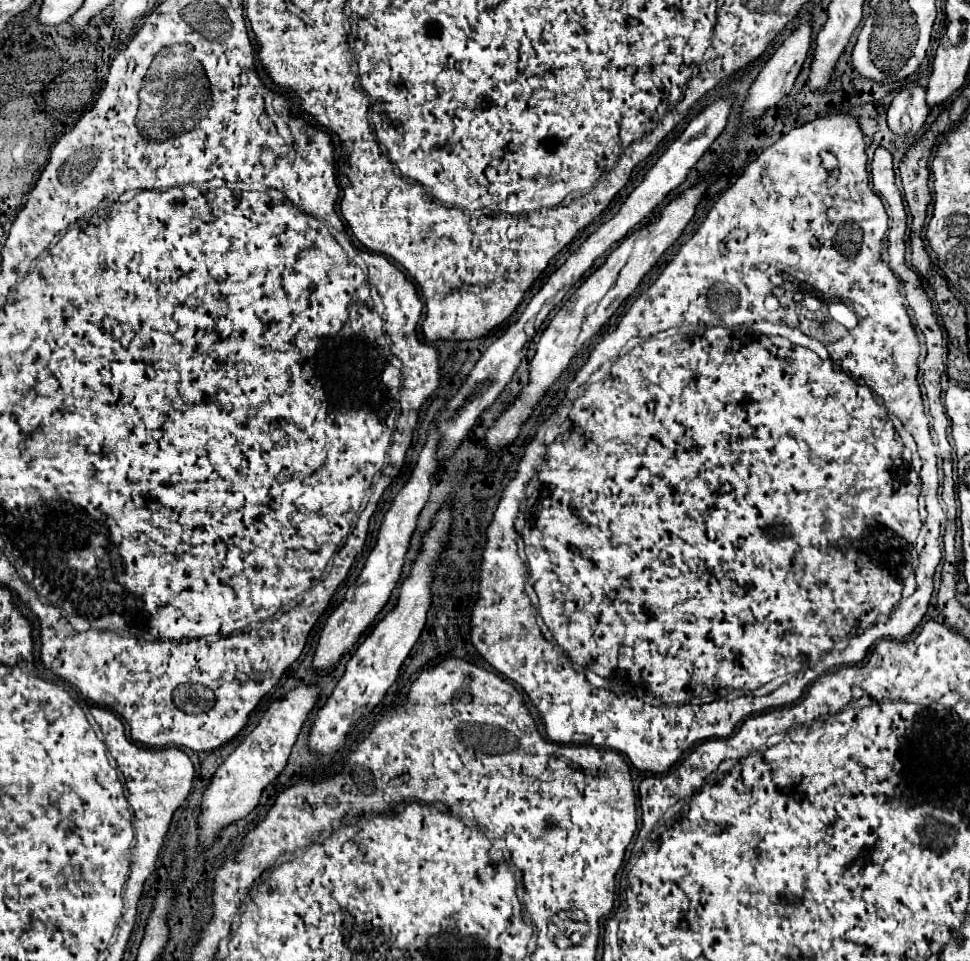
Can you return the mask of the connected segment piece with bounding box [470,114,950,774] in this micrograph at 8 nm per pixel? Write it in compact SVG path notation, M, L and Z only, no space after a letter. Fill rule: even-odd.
M830 114L830 116L824 116L824 118L818 118L818 120L814 120L814 122L808 122L808 124L804 124L804 126L798 126L798 128L794 128L794 130L790 130L790 132L788 132L788 134L784 134L784 136L782 136L782 138L780 138L780 140L778 140L778 142L776 142L776 144L772 144L772 146L770 146L770 148L766 148L766 150L764 150L764 152L762 152L762 154L760 154L760 156L758 156L758 158L756 158L756 160L754 160L754 162L752 162L752 164L750 164L750 166L748 166L748 168L746 168L746 170L744 170L744 174L742 174L742 176L740 176L740 178L738 178L738 180L736 180L736 184L732 184L732 186L730 186L730 188L728 188L728 190L726 190L726 192L724 192L724 194L722 194L722 196L720 196L720 198L718 198L718 202L716 202L716 204L714 204L714 206L712 206L712 210L710 210L710 212L708 212L708 216L706 216L706 218L704 218L704 222L702 222L702 224L700 224L700 228L698 228L698 232L696 232L696 234L694 234L694 236L692 236L692 238L690 238L690 240L686 240L686 242L684 242L684 246L682 246L682 248L680 248L680 250L678 250L678 254L676 254L676 256L674 256L674 258L672 258L672 260L670 260L670 262L668 262L668 264L666 264L666 268L664 268L664 270L662 270L662 274L660 274L660 276L658 276L658 278L656 278L656 282L654 282L654 284L652 284L652 286L650 286L650 288L648 288L648 290L646 290L646 292L644 292L644 294L640 294L640 298L638 298L638 300L636 300L636 302L634 302L634 304L632 304L632 308L630 308L630 310L628 310L628 312L626 312L626 316L624 316L624 318L622 318L622 320L620 320L620 324L618 324L618 325L617 325L617 327L616 327L616 329L615 329L615 330L614 330L614 331L613 331L613 332L612 332L612 333L606 333L606 334L605 334L605 335L604 335L604 337L602 337L602 339L601 339L601 340L600 340L600 342L599 342L599 343L598 343L598 344L597 344L597 345L596 345L596 347L595 347L595 348L594 348L594 349L593 349L593 350L592 350L592 352L591 352L591 354L590 354L590 360L587 360L587 362L586 362L586 363L585 363L585 364L584 364L584 365L583 365L583 366L582 366L582 368L581 368L581 369L580 369L580 370L579 370L579 371L578 371L578 372L577 372L577 374L576 374L576 376L575 376L575 378L574 378L574 379L573 379L573 381L572 381L572 384L570 384L570 386L568 386L568 388L566 388L566 390L562 390L562 386L560 386L560 392L566 392L566 398L568 398L568 399L570 399L570 400L572 400L572 408L570 408L570 414L568 414L568 418L566 418L566 420L564 420L564 422L562 422L562 424L560 424L560 426L558 426L558 436L556 436L556 438L554 438L554 440L552 440L552 442L550 442L550 444L548 444L548 442L546 442L546 444L544 444L544 446L546 446L546 452L544 452L544 458L542 458L542 460L540 460L540 466L536 466L536 464L538 464L538 456L540 456L540 452L538 452L538 446L536 446L536 442L534 442L534 444L532 444L532 446L530 446L530 450L528 450L528 452L526 452L526 456L524 456L524 458L522 458L522 462L520 462L520 464L518 464L518 470L516 470L516 476L514 476L514 480L512 480L512 482L510 482L510 484L508 484L508 488L506 488L506 490L504 490L504 494L502 494L502 500L500 500L500 504L498 504L498 510L496 510L496 514L494 514L494 520L492 520L492 524L490 524L490 528L488 528L488 542L486 542L486 550L484 550L484 556L482 556L482 566L480 566L480 598L478 598L478 602L476 602L476 606L474 606L474 608L472 608L472 618L470 618L470 638L472 638L472 644L474 644L474 646L476 646L476 650L478 650L478 652L480 652L480 654L482 654L482 656L484 656L484 658L486 658L486 662L488 662L488 664L490 664L490 666L492 666L492 668L494 668L494 670L496 670L496 672L500 672L500 674L502 674L502 676L506 676L506 678L508 678L508 680L512 680L512 682L516 682L516 684L518 684L518 686L520 686L520 688L522 688L522 690L524 690L524 692L526 692L526 694L528 694L528 698L530 698L530 702L532 702L532 704L534 704L534 706L536 706L536 708L538 708L538 712L540 712L540 716L542 716L542 720L544 720L544 726L546 726L546 734L548 734L548 738L550 738L550 740L552 740L552 742L558 742L558 744L572 744L572 745L573 745L573 744L574 744L574 745L579 745L579 744L580 744L580 745L581 745L581 744L582 744L582 745L587 745L587 744L590 744L590 745L591 745L591 746L596 746L596 747L603 747L603 748L610 748L610 750L616 750L616 752L620 752L620 754L624 754L624 756L626 756L626 758L628 758L628 760L630 760L630 762L632 762L632 764L634 764L634 766L636 766L636 768L638 768L638 770L646 770L646 772L656 772L656 774L664 774L664 772L668 772L668 770L670 770L670 768L672 768L672 766L674 766L674 764L676 764L676 762L678 762L678 760L680 760L680 758L682 758L682 756L684 756L684 754L686 754L686 752L688 752L688 750L690 750L690 748L692 748L692 746L694 746L694 744L696 744L696 742L700 742L700 740L708 740L708 738L728 738L728 736L730 736L730 734L732 734L732 732L734 732L734 728L736 728L736 726L738 726L738 724L740 724L740 720L744 720L744 718L748 718L748 716L752 716L752 714L758 714L758 712L764 712L764 710L768 710L768 708L778 708L778 706L786 706L786 704L792 704L792 702L796 702L796 700L798 700L798 698L800 698L800 696L802 696L802 692L804 692L804 688L806 688L806 686L808 686L808 684L812 684L812 682L814 682L814 680L816 680L816 678L820 678L820 676L822 676L822 674L824 674L824 672L828 672L828 670L832 670L832 668L838 668L838 666L844 666L844 664L856 664L856 662L862 662L862 660L864 660L864 656L866 656L866 652L868 652L868 648L870 648L870 646L872 646L872 644L876 644L876 642L878 642L878 640L882 640L882 638L894 638L894 640L902 640L902 638L906 638L906 636L908 636L908 634L910 634L910 632L912 632L912 630L914 630L914 628L916 628L916 626L918 626L918 622L920 622L920 620L922 620L922 616L924 616L924 614L926 614L926 610L928 610L928 602L930 602L930 598L932 598L932 592L934 592L934 574L936 574L936 568L937 568L937 566L938 566L938 565L939 565L939 563L940 563L940 562L941 562L941 560L942 560L942 557L943 557L943 555L942 555L942 551L941 551L941 549L940 549L940 545L941 545L941 541L942 541L942 540L943 540L943 536L944 536L944 532L945 532L945 526L946 526L946 522L948 522L948 512L950 512L950 511L948 511L948 504L949 504L949 503L945 503L945 502L944 502L944 501L943 501L943 498L942 498L942 492L943 492L943 487L942 487L942 485L943 485L943 478L944 478L944 466L943 466L943 464L944 464L944 461L945 461L945 460L944 460L944 459L943 459L943 458L942 458L942 457L941 457L941 456L940 456L940 455L939 455L939 454L938 454L938 452L937 452L937 449L936 449L936 447L937 447L937 443L935 443L935 441L934 441L934 440L932 440L932 437L931 437L931 434L930 434L930 428L931 428L931 433L932 433L932 427L931 427L931 423L930 423L930 422L929 422L929 421L930 421L930 419L929 419L929 417L927 417L927 415L926 415L926 414L924 414L924 404L922 404L922 394L920 394L920 388L918 388L918 380L916 380L916 376L918 376L918 362L919 362L919 358L920 358L920 356L922 356L922 355L924 355L924 356L925 356L925 357L924 357L924 358L922 358L922 359L921 359L921 363L924 363L924 366L926 366L926 362L924 362L924 360L940 360L940 364L938 364L938 366L942 366L942 372L940 372L940 376L938 376L938 378L940 378L940 377L941 377L941 374L942 374L942 373L943 373L943 372L944 372L944 370L945 370L945 362L944 362L944 358L928 358L928 354L926 354L926 352L927 352L927 351L928 351L928 350L927 350L927 349L926 349L926 336L924 336L924 334L922 334L922 331L921 331L921 330L920 330L920 329L918 329L918 326L917 326L917 327L916 327L916 318L914 318L914 316L911 316L911 314L910 314L910 313L912 313L912 312L914 312L914 310L908 310L908 304L906 304L906 296L904 296L904 294L906 294L906 292L904 292L904 288L902 288L902 280L900 280L900 278L898 278L898 276L896 276L896 274L895 274L895 276L894 276L894 274L892 274L892 271L893 271L893 270L890 270L890 268L888 268L888 266L889 266L889 262L890 262L890 261L889 261L889 260L888 260L888 262L887 262L887 264L884 264L884 262L882 262L882 258L880 258L880 250L882 250L882 240L884 240L884 236L886 236L886 230L888 230L888 229L889 229L889 224L888 224L888 222L889 222L889 221L888 221L888 216L886 216L886 210L884 210L884 204L882 204L882 200L880 200L880 198L878 198L878 196L876 196L876 194L874 194L874 192L872 192L872 190L870 190L870 180L868 180L868 170L866 170L866 162L868 162L868 158L866 158L866 150L864 150L864 140L862 140L862 138L864 138L864 134L862 134L862 130L860 130L860 126L858 126L858 122L856 122L856 120L854 120L854 118L852 118L852 116L838 116L838 114ZM828 154L830 154L830 156L832 156L832 166L830 166L830 164L828 164L828 162L824 162L824 156L828 156ZM838 228L840 228L840 252L838 252L838 246L836 246L836 234L838 234ZM772 272L778 272L778 274L790 274L790 276L794 276L794 278L796 278L796 280L800 280L800 282L806 282L806 284L808 284L808 286L812 286L812 288L814 288L814 290L818 290L818 292L822 292L822 294L826 294L826 296L836 296L836 298L840 298L840 300L848 300L848 302L850 302L850 304L852 304L852 306L856 306L856 308L864 308L864 312L866 312L866 316L864 316L864 322L862 322L862 318L860 318L860 322L858 322L858 326L856 326L856 328L854 328L854 330L850 330L850 332L846 332L846 334L844 334L844 336L840 336L840 338L826 338L826 342L824 342L824 344L826 344L826 348L828 348L828 354L830 354L830 358L834 358L834 362L836 362L836 364L840 364L840 368L844 368L844 370L848 370L848 372L852 372L852 374L854 374L854 376L856 376L856 378L862 378L862 380L864 380L864 382L866 382L866 386L862 386L862 384L856 384L856 382L854 382L854 380L852 380L852 378L850 378L850 376L846 376L846 374L844 374L844 372L842 372L842 370L840 370L840 368L838 368L838 366L834 366L834 364L832 364L832 362L830 362L830 360L820 360L820 358L818 358L818 354L814 354L814 352L812 352L812 350L808 350L808 348L802 348L802 346L794 346L794 344L792 344L792 342L788 342L788 340L786 340L786 338L780 338L780 336L760 336L760 334L754 334L754 332L752 332L752 330L750 330L750 326L740 326L740 324L752 324L752 322L760 322L760 320L768 320L768 322L774 322L774 312L768 312L768 310L766 310L766 308L764 308L764 298L766 298L766 297L767 297L767 296L770 296L770 295L771 295L771 292L772 292L772 290L773 290L773 288L774 288L774 287L775 287L775 285L774 285L774 284L773 284L773 283L772 283L772 282L770 282L770 274L772 274ZM684 325L692 325L692 326L696 326L696 328L694 328L694 330L692 330L692 332L688 332L688 334L684 334L684 332L676 332L676 334L672 334L672 336L668 336L668 338L662 338L662 340L658 340L658 338L650 338L650 337L651 337L651 336L654 336L654 334L658 334L658 332L660 332L660 330L668 330L668 328L672 328L672 326L684 326ZM640 336L641 336L641 337L642 337L642 338L648 338L648 340L638 340L638 342L634 342L634 340L632 340L632 342L630 342L630 346L626 346L626 350L624 350L624 354L620 354L620 350L622 350L622 348L624 348L624 344L626 344L626 342L628 342L628 340L630 340L630 339L632 339L632 338L635 338L635 337L640 337ZM870 390L872 390L872 392L876 392L876 394L878 394L878 396L880 396L880 398L882 398L882 402L883 402L883 403L884 403L884 406L888 406L888 412L886 412L886 408L884 408L884 406L882 406L882 404L880 404L880 402L878 402L878 400L876 400L876 398L874 398L874 396L872 396L872 392L870 392ZM608 422L612 422L612 450L608 450ZM906 446L907 446L907 447L908 447L908 446L909 446L909 448L910 448L910 450L911 450L911 452L912 452L912 454L914 454L914 455L912 455L912 456L914 456L914 458L919 458L919 459L921 459L921 462L923 462L923 465L922 465L922 468L921 468L921 470L920 470L920 473L919 473L919 476L920 476L920 478L921 478L921 488L922 488L922 495L923 495L923 496L925 496L925 500L926 500L926 510L927 510L927 512L928 512L928 517L927 517L927 519L926 519L926 520L925 520L925 521L924 521L924 523L923 523L923 526L922 526L922 527L921 527L921 530L920 530L920 522L922 522L922 520L920 520L920 516L918 516L918 506L916 506L916 498L918 498L918 494L920 494L920 478L916 478L916 472L914 472L914 470L912 470L912 460L910 460L910 454L908 454L908 448L906 448ZM532 466L536 466L536 482L532 482L532 484L534 484L534 486L532 486L532 488L530 488L530 492L528 492L528 494L530 494L530 496L528 496L528 500L526 500L526 512L524 512L524 518L526 518L526 526L524 526L524 530L520 530L520 534L522 534L522 540L524 540L524 544L526 544L526 562L528 562L528 566L526 566L526 562L524 562L524 560L522 560L522 558L520 558L520 556L518 556L518 544L516 544L516 540L518 540L518 536L520 536L520 534L518 534L518 532L516 532L516 528L514 528L514 522L516 522L516 514L518 514L518 508L520 508L520 504L522 504L522 500L524 500L524 498L526 498L526 486L528 486L528 482L530 482L530 480L532 480L532 476L534 476L534 472L532 472ZM918 532L919 532L919 535L918 535L918 538L917 538L917 547L918 547L918 553L919 553L919 554L918 554L918 560L920 560L920 558L924 558L924 562L928 562L928 566L920 566L920 570L916 570L916 569L915 569L915 581L916 581L916 589L915 589L915 592L914 592L914 593L913 593L913 594L912 594L912 598L906 598L906 600L900 600L900 592L902 592L902 570L904 570L904 566L906 566L906 564L908 564L908 562L910 562L910 560L912 560L912 546L914 546L914 542L916 542L916 534L918 534ZM526 580L528 580L528 582L530 582L530 584L532 584L532 586L534 586L534 590L536 590L536 594L538 594L538 600L540 600L540 606L538 606L538 614L540 614L540 616L542 616L542 618L544 618L544 622L546 622L546 626L548 626L548 630L550 630L550 632L552 632L552 636L554 636L554 640L556 640L556 644L558 644L558 646L560 646L560 648L562 648L562 650L564 650L564 652L566 652L566 654L568 654L568 656L570 656L570 660L572 660L572 662L576 662L576 664L578 664L578 666L582 666L582 668L584 668L584 670L592 670L592 672L596 672L596 674L598 674L598 676L602 676L602 678L608 678L608 680L614 680L614 684L616 684L616 686L618 686L618 688L620 688L620 690L624 690L624 692L628 692L628 694L616 694L616 692L612 692L612 690L606 690L606 688L594 688L594 686L592 686L592 684L590 684L590 682L588 682L588 680L587 680L587 679L586 679L586 676L585 676L585 675L584 675L584 674L582 674L582 672L578 672L578 670L576 670L576 668L574 668L574 666L572 666L572 662L571 662L571 661L570 661L570 660L569 660L569 658L568 658L568 657L567 657L567 656L566 656L566 655L565 655L565 654L561 654L561 652L560 652L560 650L559 650L559 647L558 647L558 646L557 646L557 645L556 645L556 644L552 644L552 642L548 642L548 640L546 640L546 638L544 638L544 634L542 634L542 630L540 630L540 626L538 626L538 622L536 622L536 608L534 608L534 606L532 606L532 604L530 604L530 598L528 598L528 596L526 596L526 592L524 592L524 584L526 584ZM890 612L892 612L892 618L888 618L888 622L880 622L880 626L872 626L872 624L874 624L874 622L876 622L876 618L878 618L878 616L888 616L888 614L890 614ZM849 638L850 638L850 639L851 639L851 638L852 638L852 646L848 646L848 654L828 654L828 652L831 652L831 651L832 651L832 650L834 650L834 644L836 644L836 642L838 642L838 640L844 640L844 639L848 639L848 640L850 640L850 639L849 639ZM794 672L798 672L798 673L799 673L799 672L800 672L800 674L798 674L798 676L796 676L796 678L791 678L791 677L793 677L793 674L794 674ZM736 690L742 690L742 691L743 691L743 692L744 692L744 693L745 693L745 694L746 694L746 693L753 693L753 694L746 694L746 696L740 696L740 698L736 698L736 702L720 702L720 700L716 700L716 702L708 702L708 704L690 704L690 702L686 702L686 700L690 700L690 698L702 698L702 696L710 696L710 694L712 694L712 696L718 696L718 698L724 698L724 696L728 696L728 694L732 694L732 692L736 692ZM648 696L652 696L652 698L660 698L660 700L664 700L664 702L676 702L676 704L678 704L678 702L686 702L686 704L684 704L684 706L652 706L652 704L646 704L646 702L644 702L644 700L640 700L640 698L648 698Z

